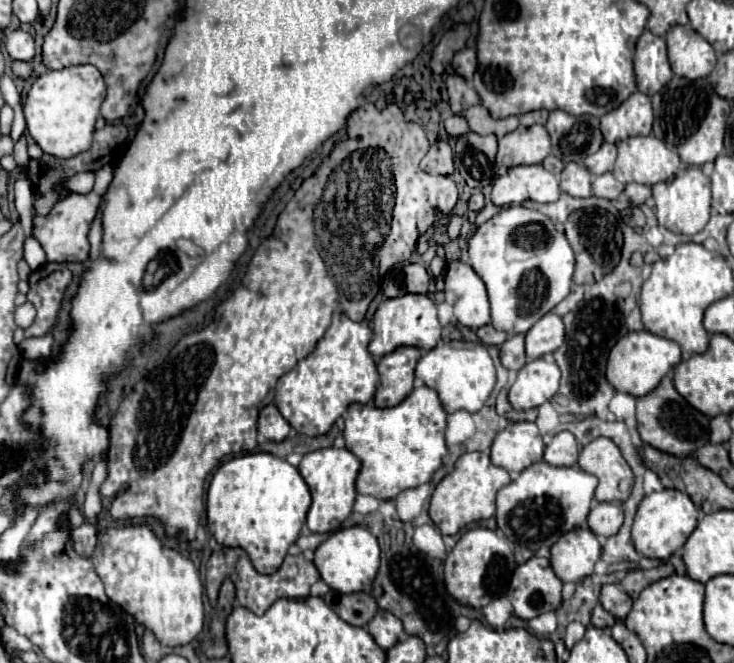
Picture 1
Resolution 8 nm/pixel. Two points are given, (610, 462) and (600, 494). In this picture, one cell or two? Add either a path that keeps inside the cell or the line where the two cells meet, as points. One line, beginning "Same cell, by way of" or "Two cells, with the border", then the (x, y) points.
Same cell, by way of (609, 477)

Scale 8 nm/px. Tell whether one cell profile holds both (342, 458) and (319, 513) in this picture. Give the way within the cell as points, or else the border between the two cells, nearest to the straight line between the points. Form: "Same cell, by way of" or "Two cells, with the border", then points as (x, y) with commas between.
Same cell, by way of (336, 501), (327, 506)

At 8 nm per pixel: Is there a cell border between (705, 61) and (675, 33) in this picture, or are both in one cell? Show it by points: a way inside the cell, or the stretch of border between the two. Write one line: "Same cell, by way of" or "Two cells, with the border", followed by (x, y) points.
Same cell, by way of (692, 40)

